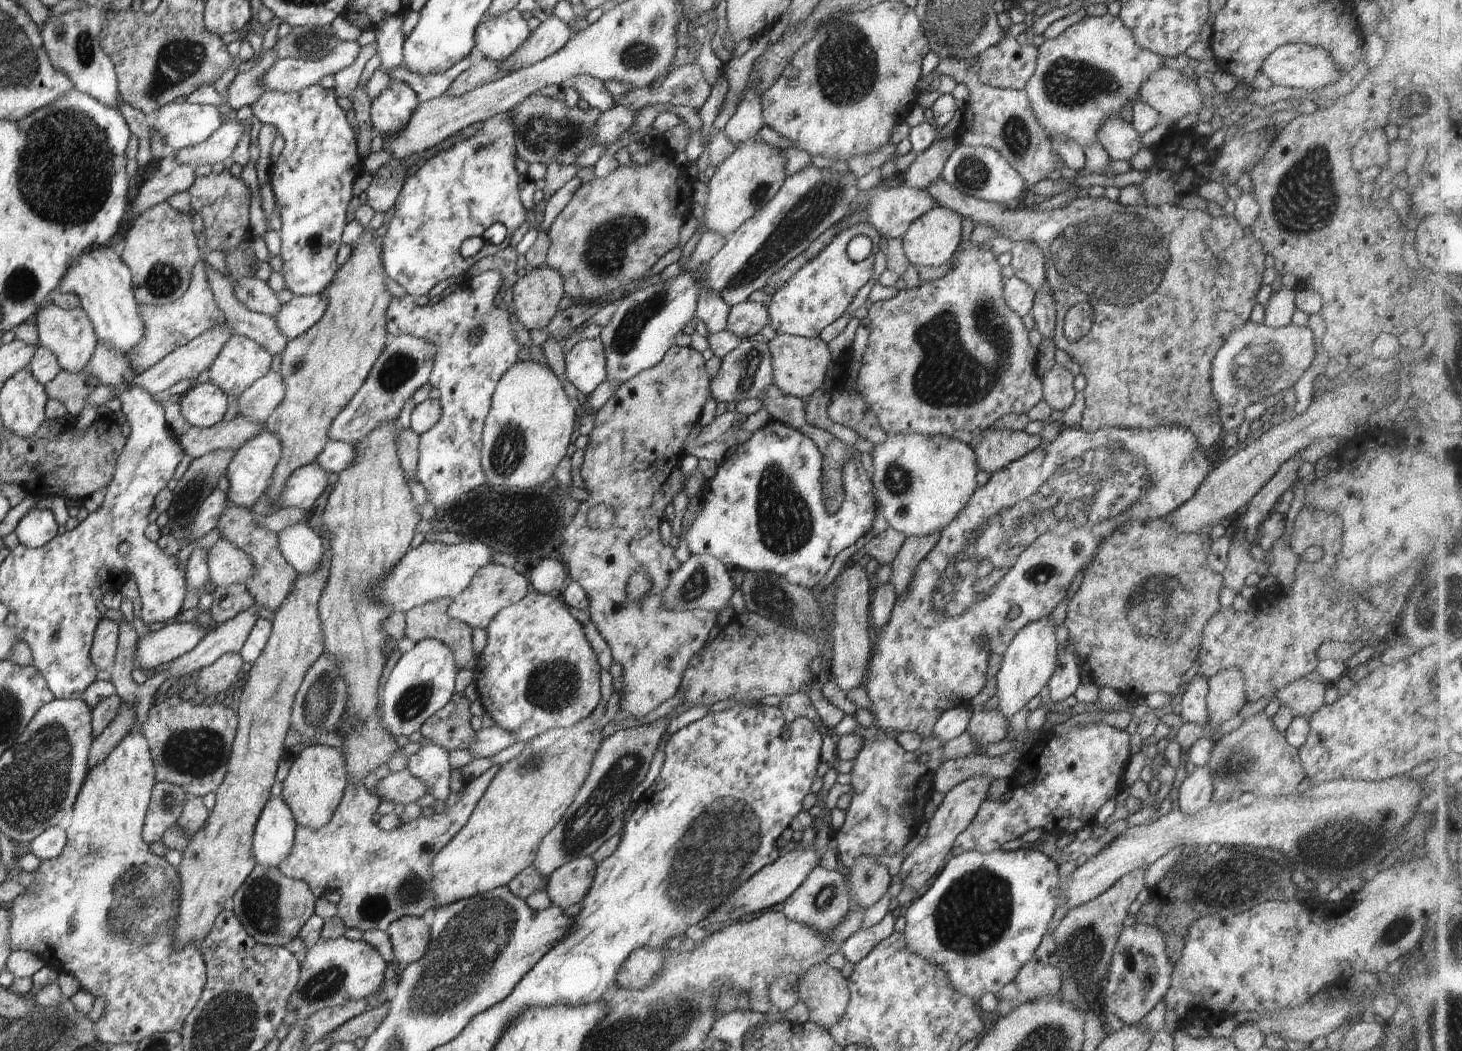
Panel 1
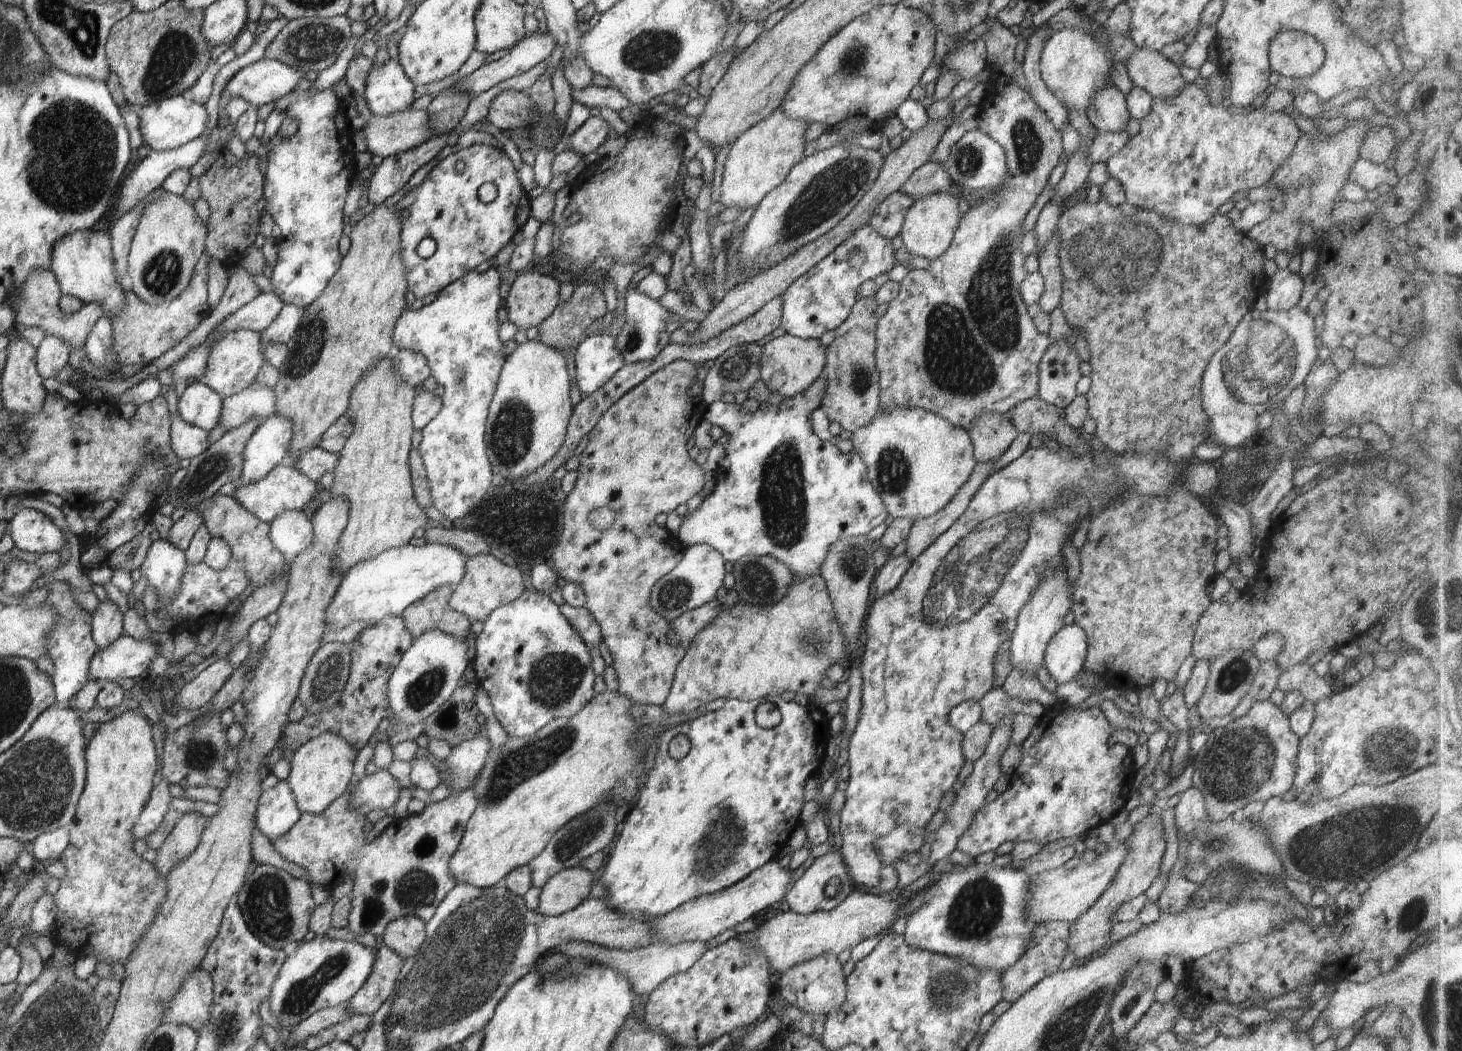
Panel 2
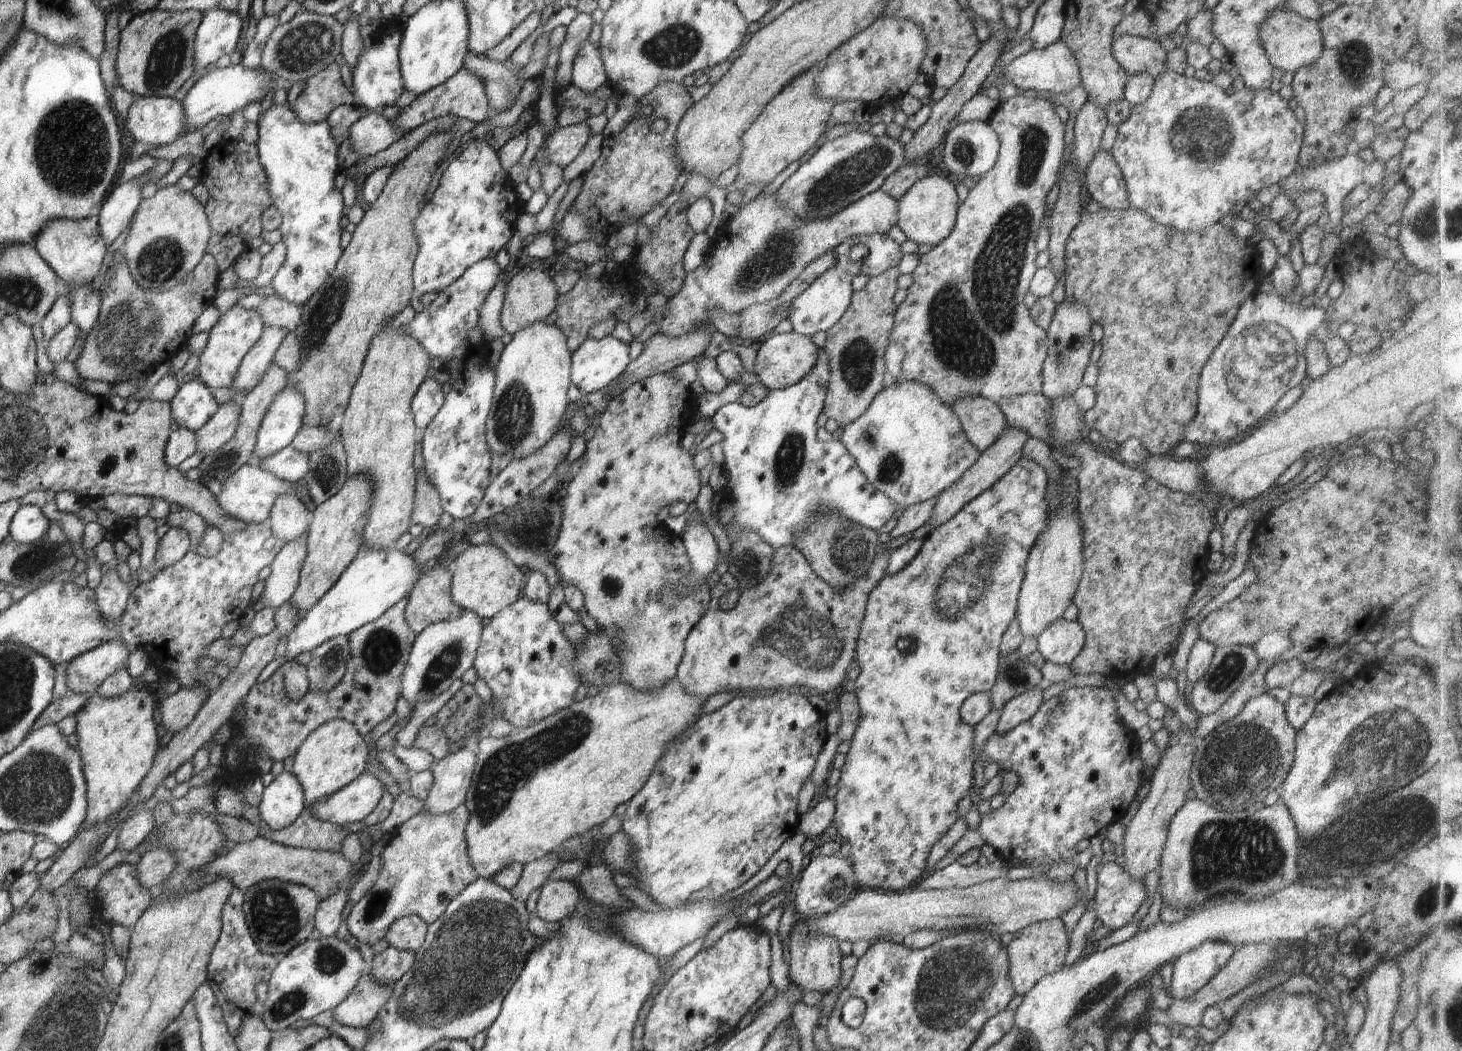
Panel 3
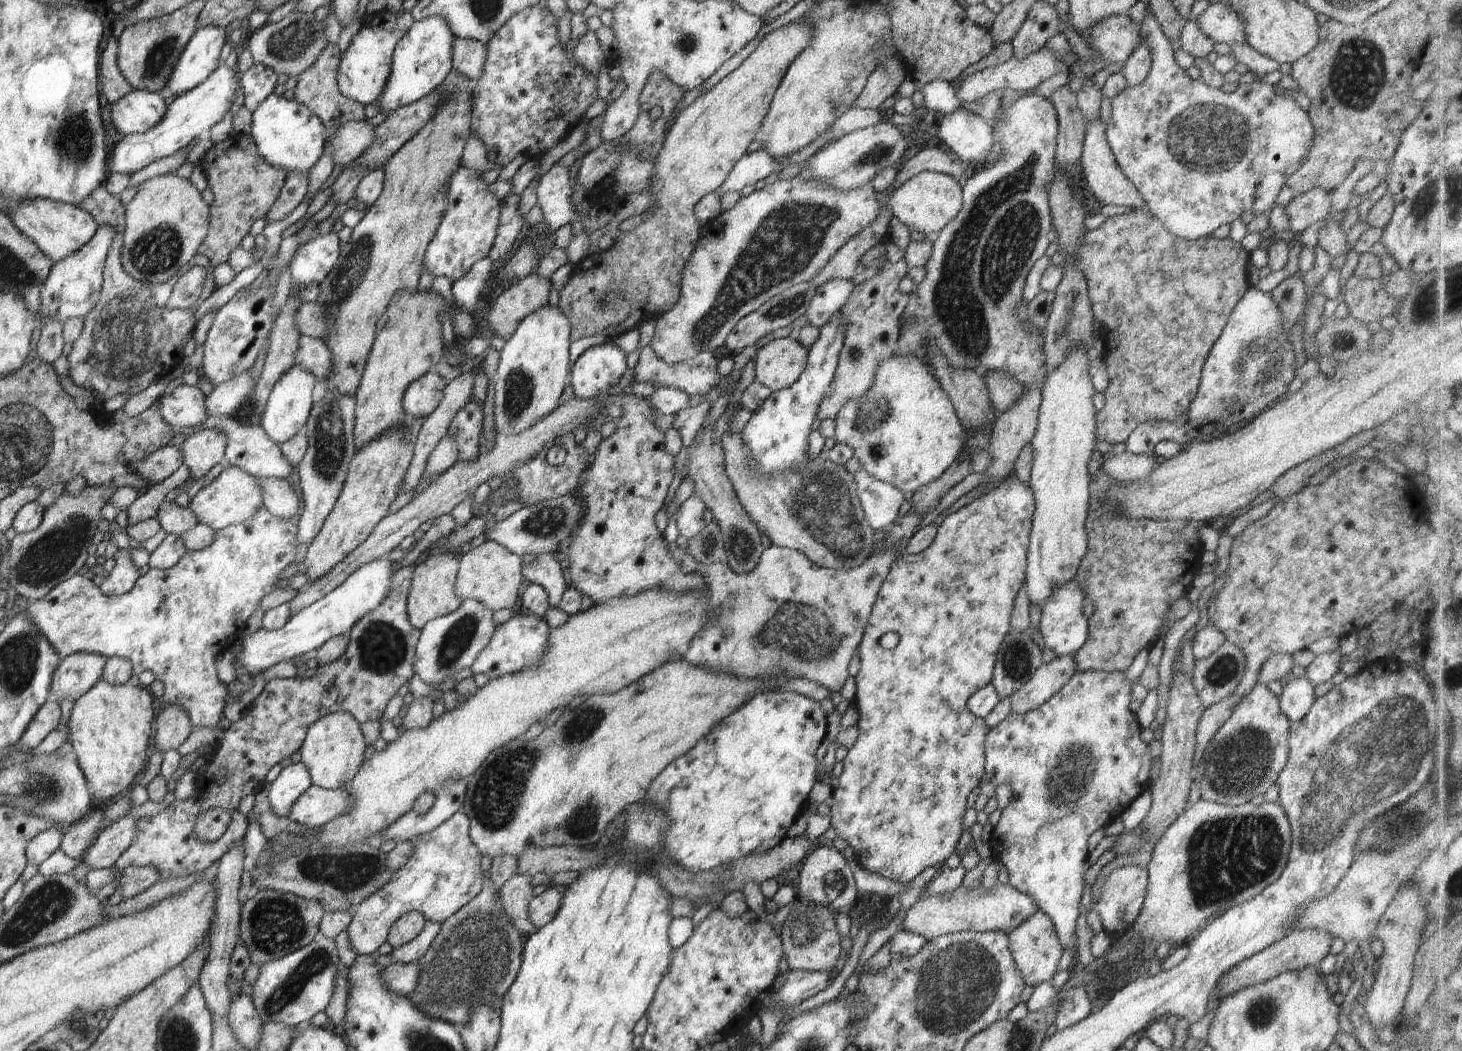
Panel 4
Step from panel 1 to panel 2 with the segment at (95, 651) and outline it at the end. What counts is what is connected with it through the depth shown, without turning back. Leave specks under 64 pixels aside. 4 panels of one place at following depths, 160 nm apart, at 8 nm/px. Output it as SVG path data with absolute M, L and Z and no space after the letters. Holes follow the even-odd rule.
M112 599L100 601L91 614L91 635L98 649L111 645L124 634L123 612Z

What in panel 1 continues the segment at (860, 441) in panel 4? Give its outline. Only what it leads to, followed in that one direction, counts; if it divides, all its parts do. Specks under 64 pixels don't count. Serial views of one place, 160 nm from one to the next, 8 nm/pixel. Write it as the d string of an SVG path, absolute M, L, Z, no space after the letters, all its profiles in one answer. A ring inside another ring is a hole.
M906 433L887 436L884 442L873 446L871 455L874 466L871 483L876 490L875 498L882 506L880 514L886 518L890 527L907 537L929 535L946 528L968 504L978 487L976 473L980 468L973 448L946 435Z

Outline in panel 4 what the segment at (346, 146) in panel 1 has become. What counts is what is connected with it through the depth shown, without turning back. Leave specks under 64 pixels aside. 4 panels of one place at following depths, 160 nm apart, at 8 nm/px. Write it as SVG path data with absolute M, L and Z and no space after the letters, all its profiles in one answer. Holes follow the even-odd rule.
M276 93L269 94L252 112L251 137L260 156L268 164L291 172L304 172L309 176L310 169L322 156L327 140L328 129L322 121L303 104L287 100ZM310 219L307 220L299 236L297 251L291 260L291 282L298 288L320 284L340 256L338 235L329 231L328 234L316 236L313 232L316 227L318 232L322 232L318 225L312 226Z

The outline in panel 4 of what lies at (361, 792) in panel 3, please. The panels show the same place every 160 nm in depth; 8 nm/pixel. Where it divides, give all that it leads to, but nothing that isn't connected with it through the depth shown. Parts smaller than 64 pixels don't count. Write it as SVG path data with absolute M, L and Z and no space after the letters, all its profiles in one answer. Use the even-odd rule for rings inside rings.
M313 784L296 799L287 817L311 830L348 812L352 805L347 788L323 789Z

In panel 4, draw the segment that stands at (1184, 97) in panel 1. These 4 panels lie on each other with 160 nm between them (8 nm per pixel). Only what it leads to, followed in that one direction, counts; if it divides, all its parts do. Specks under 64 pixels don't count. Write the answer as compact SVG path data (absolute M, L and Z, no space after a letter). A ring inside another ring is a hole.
M1127 15L1107 16L1100 19L1082 38L1093 40L1094 50L1100 51L1108 63L1125 62L1137 47L1140 30Z

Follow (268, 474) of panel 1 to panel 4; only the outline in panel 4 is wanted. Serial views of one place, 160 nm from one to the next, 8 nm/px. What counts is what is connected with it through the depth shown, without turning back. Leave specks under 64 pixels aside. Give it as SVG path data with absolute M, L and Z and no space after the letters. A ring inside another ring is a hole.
M295 363L272 387L270 396L257 423L276 444L281 445L294 435L303 432L313 405L313 390L316 381L317 378L315 374L312 374L312 371L306 370L303 366Z

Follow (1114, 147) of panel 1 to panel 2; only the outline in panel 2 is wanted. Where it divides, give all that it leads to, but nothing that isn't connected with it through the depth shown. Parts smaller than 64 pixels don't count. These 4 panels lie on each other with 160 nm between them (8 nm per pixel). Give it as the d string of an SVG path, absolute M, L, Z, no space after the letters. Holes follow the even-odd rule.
M1110 82L1101 91L1096 91L1085 110L1091 125L1098 132L1125 130L1129 113L1125 95Z

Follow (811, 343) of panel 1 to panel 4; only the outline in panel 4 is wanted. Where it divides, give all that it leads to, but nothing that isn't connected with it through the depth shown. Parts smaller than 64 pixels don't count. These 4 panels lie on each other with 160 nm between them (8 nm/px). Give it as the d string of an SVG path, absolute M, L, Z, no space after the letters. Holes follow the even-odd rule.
M785 337L773 339L755 354L755 378L771 391L794 384L807 365L809 349L800 341Z

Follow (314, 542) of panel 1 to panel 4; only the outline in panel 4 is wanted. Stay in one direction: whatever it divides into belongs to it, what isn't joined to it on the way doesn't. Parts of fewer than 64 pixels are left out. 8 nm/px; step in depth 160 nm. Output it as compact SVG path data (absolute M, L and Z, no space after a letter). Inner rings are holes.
M264 477L256 480L261 488L263 506L274 516L290 520L293 516L300 515L298 498L286 479Z

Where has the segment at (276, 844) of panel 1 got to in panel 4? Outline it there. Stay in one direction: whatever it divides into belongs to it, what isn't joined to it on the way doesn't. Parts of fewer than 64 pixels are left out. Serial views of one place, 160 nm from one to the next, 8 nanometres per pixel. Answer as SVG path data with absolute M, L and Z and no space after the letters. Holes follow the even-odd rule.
M292 763L268 784L270 806L278 816L287 817L296 799L312 785L310 773L304 763Z

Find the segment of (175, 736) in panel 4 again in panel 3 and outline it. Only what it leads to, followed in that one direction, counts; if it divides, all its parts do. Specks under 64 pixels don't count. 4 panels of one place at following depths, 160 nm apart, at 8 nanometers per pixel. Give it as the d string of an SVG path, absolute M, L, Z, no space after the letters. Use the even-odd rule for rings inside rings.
M196 686L193 689L182 689L170 695L160 697L159 720L166 730L173 734L184 730L206 702L210 690L208 686Z

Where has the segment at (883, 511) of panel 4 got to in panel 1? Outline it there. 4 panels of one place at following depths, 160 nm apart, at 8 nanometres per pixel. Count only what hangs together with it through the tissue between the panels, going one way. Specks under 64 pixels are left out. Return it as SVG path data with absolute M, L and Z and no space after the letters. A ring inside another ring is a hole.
M772 420L765 426L758 428L755 432L745 436L738 444L738 446L730 452L730 454L724 457L724 460L720 462L717 468L716 474L709 480L706 480L704 486L702 486L700 492L700 502L702 503L702 513L698 513L694 523L690 526L690 529L684 533L686 535L681 536L682 545L686 548L688 554L692 555L712 555L718 560L722 561L722 564L733 564L736 569L742 569L743 571L752 572L769 572L775 575L784 577L788 582L795 585L800 585L811 589L816 587L816 584L826 576L826 572L830 570L834 558L851 544L854 544L856 540L860 540L862 536L872 530L872 522L878 515L877 502L873 493L873 484L871 478L868 477L864 465L860 461L860 458L852 458L846 461L841 468L842 471L842 488L844 489L844 500L837 513L830 513L828 509L824 507L824 500L822 499L822 484L820 483L820 476L822 476L822 453L816 448L814 441L808 438L801 430L798 430L792 424L787 425L782 421Z

